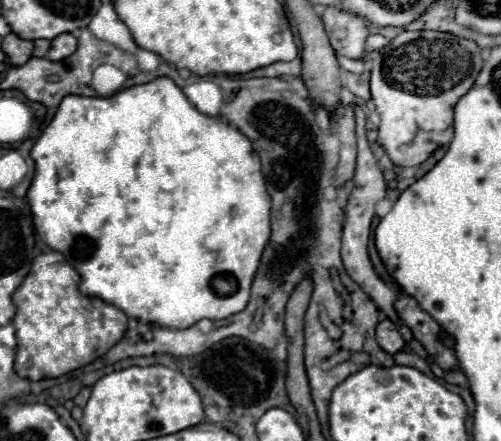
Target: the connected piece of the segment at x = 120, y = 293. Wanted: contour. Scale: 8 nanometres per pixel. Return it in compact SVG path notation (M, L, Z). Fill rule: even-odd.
M156 78L152 82L130 86L114 96L86 98L66 96L52 122L44 128L36 140L30 156L36 162L36 176L28 188L28 202L34 216L34 228L38 236L56 252L64 254L80 274L80 292L86 296L98 296L108 304L124 310L126 316L146 322L158 322L166 328L188 328L202 318L222 320L236 312L242 312L250 300L250 286L260 266L264 246L270 238L270 196L266 192L260 156L250 146L250 140L234 126L222 122L218 116L206 116L198 112L184 92L170 78Z

